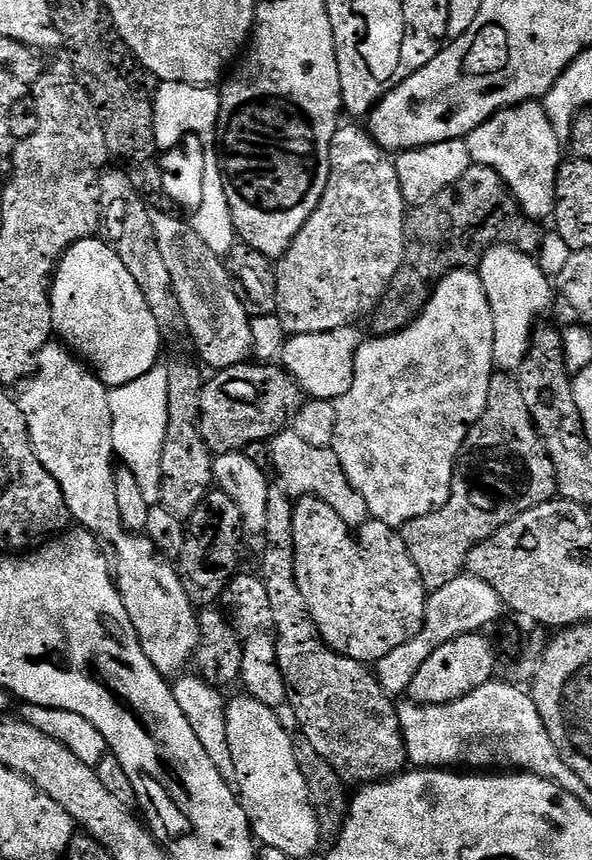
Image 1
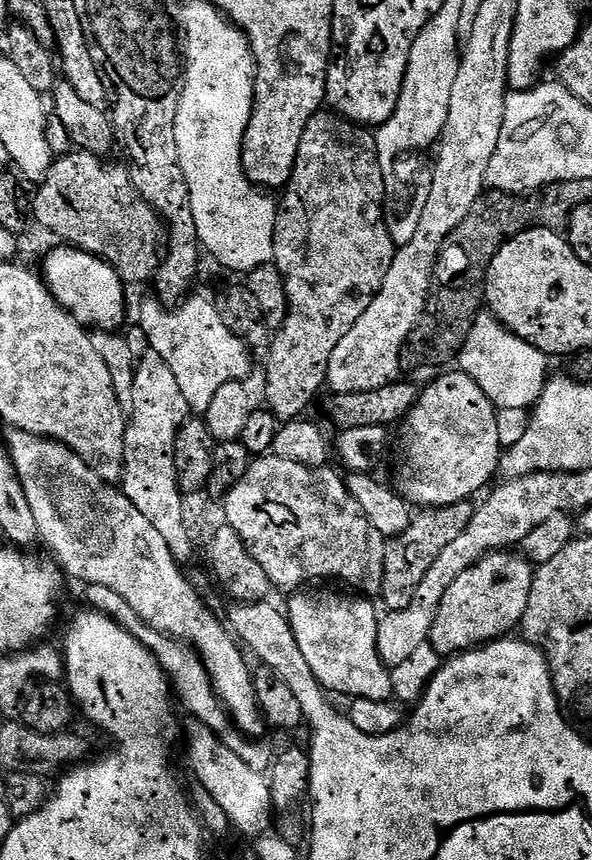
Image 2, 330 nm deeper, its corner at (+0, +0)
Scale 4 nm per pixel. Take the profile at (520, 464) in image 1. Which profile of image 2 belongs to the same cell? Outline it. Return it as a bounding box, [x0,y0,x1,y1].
[379,500,474,611]

